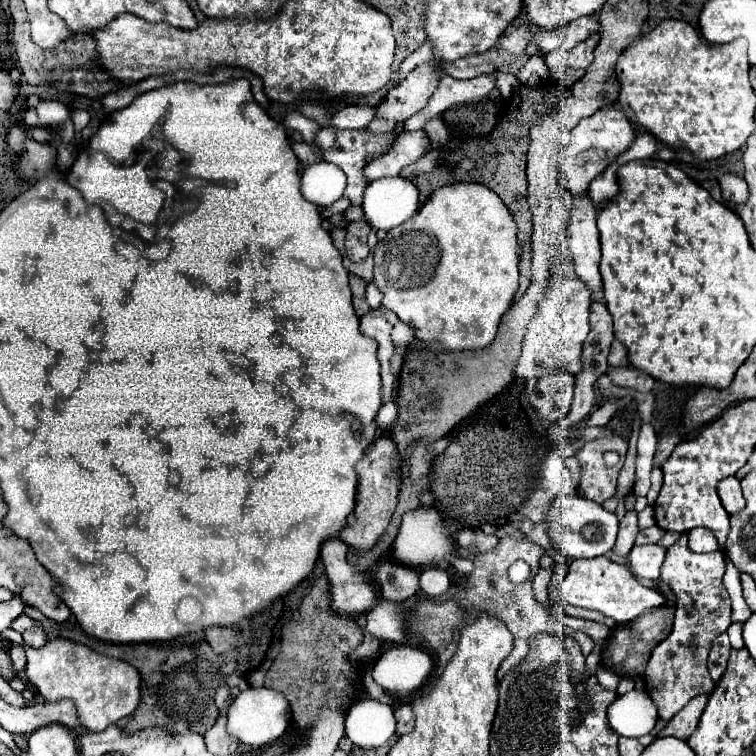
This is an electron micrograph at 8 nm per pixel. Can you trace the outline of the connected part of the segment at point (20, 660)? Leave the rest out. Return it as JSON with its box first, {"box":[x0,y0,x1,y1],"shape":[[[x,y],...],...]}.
{"box":[9,646,25,674],"shape":[[[11,646],[9,654],[11,654],[13,670],[15,670],[17,674],[21,674],[21,672],[23,672],[23,668],[25,668],[25,650],[23,650],[21,646]]]}

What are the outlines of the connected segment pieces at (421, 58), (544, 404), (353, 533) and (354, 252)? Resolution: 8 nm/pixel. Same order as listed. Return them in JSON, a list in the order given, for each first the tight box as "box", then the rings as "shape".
[{"box":[399,40,435,78],"shape":[[[427,40],[423,46],[419,46],[409,58],[405,58],[403,60],[403,64],[401,64],[401,68],[399,68],[399,74],[401,74],[401,78],[405,78],[411,70],[415,70],[417,66],[421,66],[421,64],[427,64],[427,62],[433,62],[435,60],[435,56],[433,56],[433,44]]]},{"box":[529,372,575,422],"shape":[[[555,372],[539,378],[535,390],[529,394],[529,402],[545,422],[555,422],[571,410],[573,390],[575,378],[565,372]]]},{"box":[339,436,399,552],"shape":[[[379,436],[369,444],[369,448],[365,448],[365,456],[357,464],[359,486],[357,486],[357,502],[353,510],[355,524],[345,526],[339,534],[339,540],[343,540],[347,546],[355,550],[367,552],[379,542],[397,506],[399,480],[395,480],[395,472],[391,472],[391,464],[395,464],[395,452],[397,452],[395,442],[389,436]]]},{"box":[345,220,371,262],"shape":[[[361,220],[355,224],[347,224],[347,240],[345,240],[345,250],[349,260],[353,262],[363,262],[369,256],[369,248],[367,248],[367,234],[369,234],[371,226]]]}]

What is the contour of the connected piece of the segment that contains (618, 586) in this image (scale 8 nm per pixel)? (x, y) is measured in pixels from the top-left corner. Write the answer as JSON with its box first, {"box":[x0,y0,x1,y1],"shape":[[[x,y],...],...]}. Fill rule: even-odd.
{"box":[559,556,665,624],"shape":[[[597,556],[595,560],[573,560],[567,576],[559,582],[561,600],[573,606],[595,608],[605,616],[611,616],[617,624],[627,624],[633,618],[641,616],[651,608],[659,608],[665,604],[661,592],[639,584],[627,566],[611,562],[607,556]]]}

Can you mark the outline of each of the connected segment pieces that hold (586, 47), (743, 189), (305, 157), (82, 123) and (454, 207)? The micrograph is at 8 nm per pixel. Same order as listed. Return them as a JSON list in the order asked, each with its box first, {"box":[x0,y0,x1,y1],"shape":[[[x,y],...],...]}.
[{"box":[567,36,599,70],"shape":[[[593,36],[591,40],[585,40],[583,44],[577,44],[571,52],[569,52],[569,60],[567,64],[575,70],[587,70],[587,66],[593,62],[593,50],[597,46],[599,38]]]},{"box":[721,174,749,210],"shape":[[[723,174],[721,180],[721,196],[723,196],[723,202],[731,202],[731,204],[725,204],[727,208],[735,210],[737,206],[745,204],[747,198],[749,198],[749,192],[747,192],[747,184],[743,184],[743,178],[741,176],[733,176],[733,174]]]},{"box":[293,142,323,166],"shape":[[[295,142],[295,144],[293,144],[293,150],[295,150],[297,158],[299,158],[305,166],[323,160],[323,152],[321,152],[317,146],[313,146],[313,144],[307,144],[307,142]]]},{"box":[71,110,89,132],"shape":[[[73,110],[71,120],[75,124],[75,132],[81,132],[89,124],[89,112],[87,110]]]},{"box":[373,182,519,350],"shape":[[[457,182],[451,186],[443,186],[437,188],[431,198],[419,208],[419,212],[415,216],[411,216],[407,222],[403,222],[397,228],[391,228],[383,240],[379,240],[373,258],[375,258],[375,284],[377,288],[383,292],[383,306],[393,310],[399,320],[411,324],[415,328],[415,336],[423,342],[439,342],[445,350],[477,350],[477,348],[485,348],[493,342],[495,334],[497,334],[497,326],[499,320],[503,316],[503,312],[511,306],[513,296],[517,292],[519,286],[519,254],[517,254],[517,226],[515,220],[511,216],[511,212],[507,210],[507,206],[503,204],[503,200],[485,184],[477,184],[477,182]]]}]

